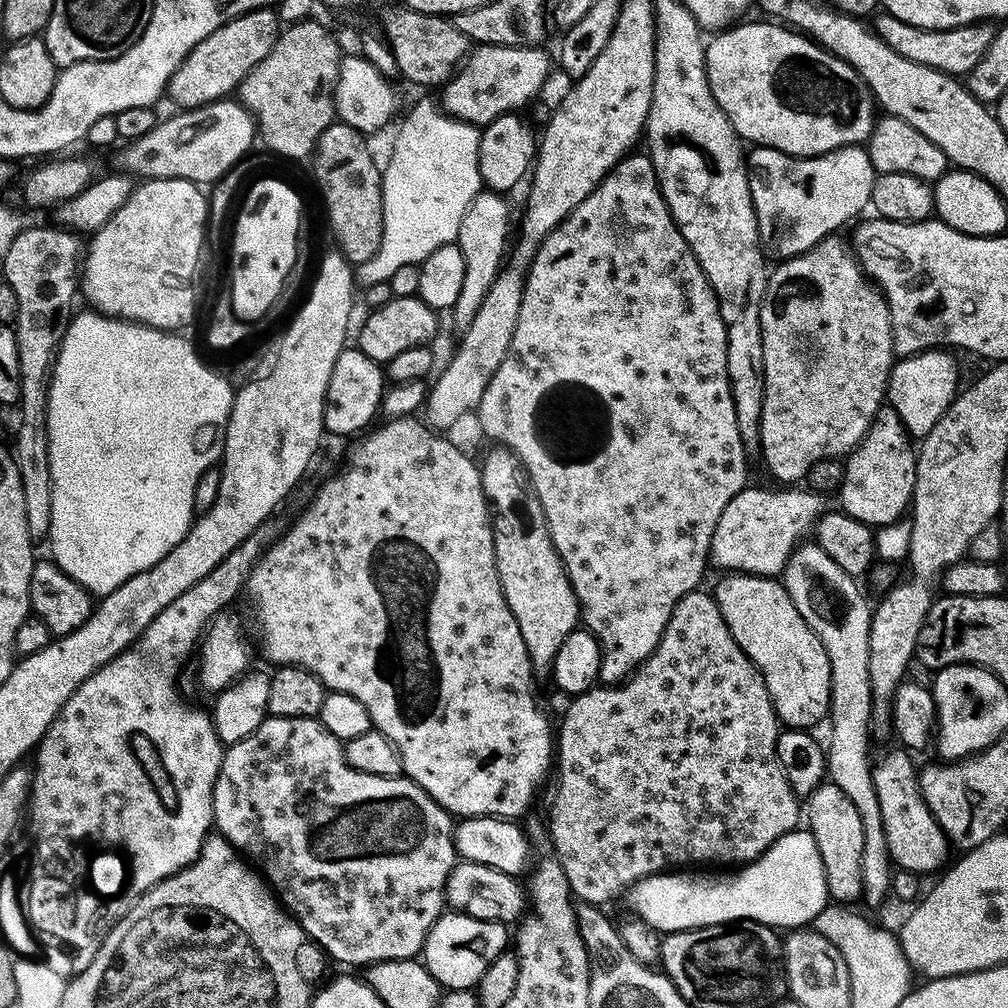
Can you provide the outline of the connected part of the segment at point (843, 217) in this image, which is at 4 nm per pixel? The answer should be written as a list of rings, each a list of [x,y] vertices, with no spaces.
[[[756,146],[747,153],[748,181],[752,205],[760,231],[761,245],[773,261],[788,260],[791,256],[813,248],[818,241],[841,231],[847,220],[855,221],[863,208],[869,207],[872,187],[877,178],[876,167],[870,162],[868,149],[864,146],[845,146],[824,152],[821,156],[788,156],[773,148]]]

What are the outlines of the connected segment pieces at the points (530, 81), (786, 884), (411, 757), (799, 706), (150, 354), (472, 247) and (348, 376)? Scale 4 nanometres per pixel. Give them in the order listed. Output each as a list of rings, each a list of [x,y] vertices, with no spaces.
[[[482,44],[469,51],[456,75],[443,85],[442,107],[456,120],[487,126],[494,118],[520,110],[544,88],[548,80],[548,56],[540,46]]]
[[[808,830],[788,832],[774,842],[757,860],[745,863],[739,870],[728,870],[725,876],[695,876],[692,870],[669,870],[659,876],[647,876],[633,884],[626,893],[628,904],[637,917],[660,934],[684,932],[688,928],[705,928],[738,920],[756,920],[777,930],[797,930],[811,925],[816,915],[830,904],[826,874],[818,844]]]
[[[415,415],[393,416],[383,422],[385,424],[381,428],[373,427],[360,438],[365,440],[355,441],[357,444],[348,456],[349,468],[330,477],[317,490],[308,509],[285,532],[283,529],[269,544],[260,561],[253,564],[246,583],[246,596],[248,592],[256,607],[260,644],[265,654],[273,660],[273,665],[294,664],[297,668],[314,673],[324,683],[325,689],[358,698],[358,702],[366,706],[366,714],[370,714],[373,729],[392,741],[398,750],[403,775],[426,790],[426,794],[430,794],[430,798],[451,812],[453,817],[520,818],[516,816],[527,810],[532,795],[539,790],[548,771],[551,768],[553,771],[554,724],[548,721],[547,714],[536,701],[536,692],[532,689],[534,669],[530,654],[526,650],[526,642],[522,642],[522,630],[500,585],[492,537],[494,516],[490,511],[488,497],[484,494],[480,468],[477,461],[475,464],[458,445],[451,444],[444,437],[447,435],[429,428],[423,419]]]
[[[746,572],[721,575],[714,587],[716,604],[722,610],[722,618],[741,650],[756,663],[756,668],[766,682],[766,690],[772,699],[779,723],[792,730],[812,730],[820,719],[829,715],[832,707],[830,698],[830,662],[822,642],[806,626],[802,614],[794,610],[790,594],[779,579],[771,576],[750,576]]]
[[[87,310],[79,316],[79,314],[71,317],[68,331],[64,333],[64,341],[60,344],[60,352],[56,356],[56,364],[52,368],[52,383],[48,386],[48,453],[50,454],[50,474],[52,475],[52,525],[48,531],[50,541],[52,540],[51,559],[55,560],[56,565],[61,568],[70,578],[74,578],[74,582],[78,582],[93,597],[100,598],[109,596],[114,590],[118,590],[118,586],[122,586],[122,582],[126,582],[130,578],[134,578],[134,574],[138,574],[142,570],[150,570],[150,566],[154,566],[154,562],[158,562],[162,558],[166,558],[166,554],[170,554],[170,550],[174,550],[174,546],[178,546],[178,542],[182,542],[182,538],[188,533],[188,529],[192,526],[194,519],[194,490],[198,484],[204,471],[221,459],[224,451],[224,431],[228,429],[228,415],[232,412],[232,402],[234,399],[234,388],[225,387],[221,380],[212,376],[215,368],[209,373],[205,372],[207,363],[199,360],[199,354],[196,352],[193,341],[183,340],[183,335],[176,332],[169,332],[168,335],[156,335],[156,331],[150,330],[144,324],[134,324],[126,320],[118,320],[111,316],[97,314],[95,311]]]
[[[491,190],[481,191],[466,210],[462,226],[456,235],[455,243],[460,245],[462,258],[466,262],[466,274],[462,274],[462,294],[458,294],[458,302],[454,309],[454,315],[460,326],[467,326],[474,318],[474,314],[478,314],[482,298],[486,298],[494,278],[500,273],[506,259],[510,236],[508,240],[508,204],[504,200],[507,199],[503,195]]]
[[[345,346],[338,354],[338,362],[334,362],[334,374],[330,374],[330,386],[326,390],[325,429],[336,436],[355,437],[363,433],[373,423],[371,420],[381,411],[385,391],[386,376],[381,365],[360,351],[359,347]]]

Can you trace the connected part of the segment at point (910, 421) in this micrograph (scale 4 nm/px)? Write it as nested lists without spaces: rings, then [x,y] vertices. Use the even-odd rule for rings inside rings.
[[[927,349],[913,356],[903,357],[893,363],[888,375],[885,397],[889,407],[902,418],[909,435],[923,438],[933,429],[958,394],[956,383],[960,372],[952,355],[943,349]]]

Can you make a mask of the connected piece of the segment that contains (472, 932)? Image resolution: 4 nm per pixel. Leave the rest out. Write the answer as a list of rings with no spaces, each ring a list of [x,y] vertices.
[[[455,910],[445,911],[428,931],[424,943],[422,963],[434,974],[441,989],[462,991],[475,989],[482,974],[490,970],[494,958],[498,958],[509,947],[510,932],[497,920],[479,920]]]

